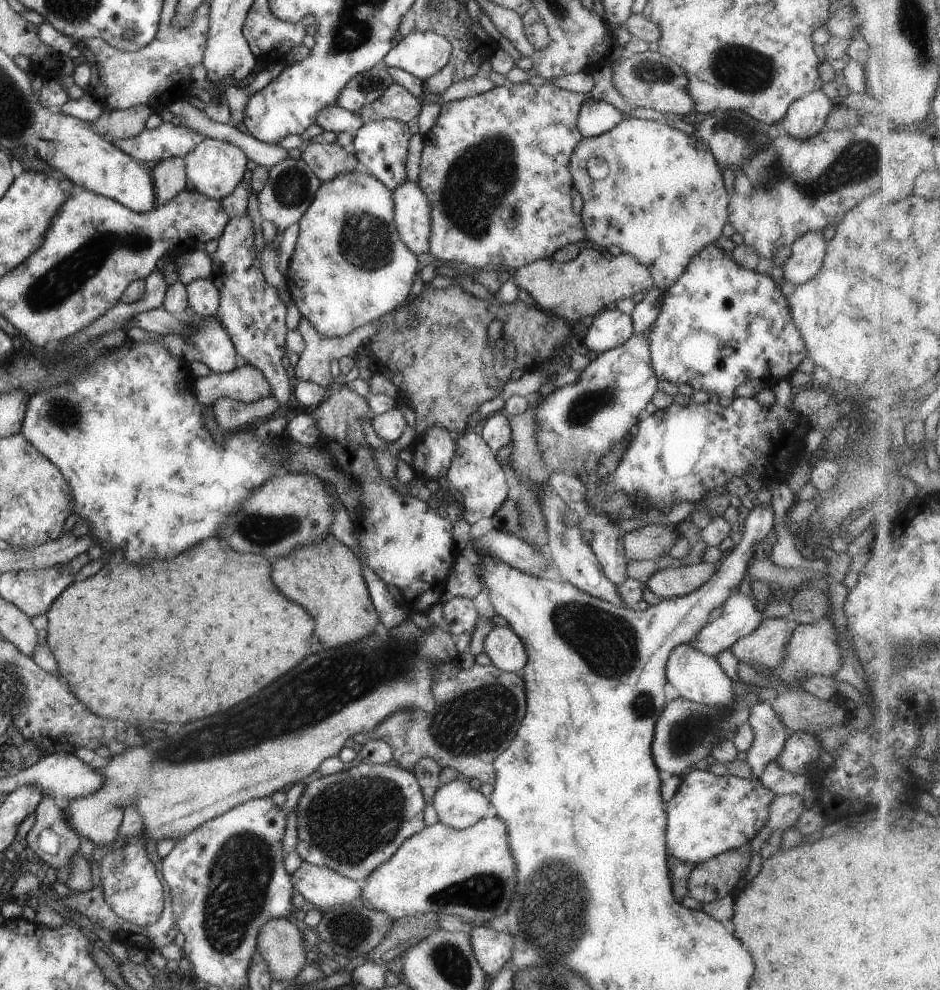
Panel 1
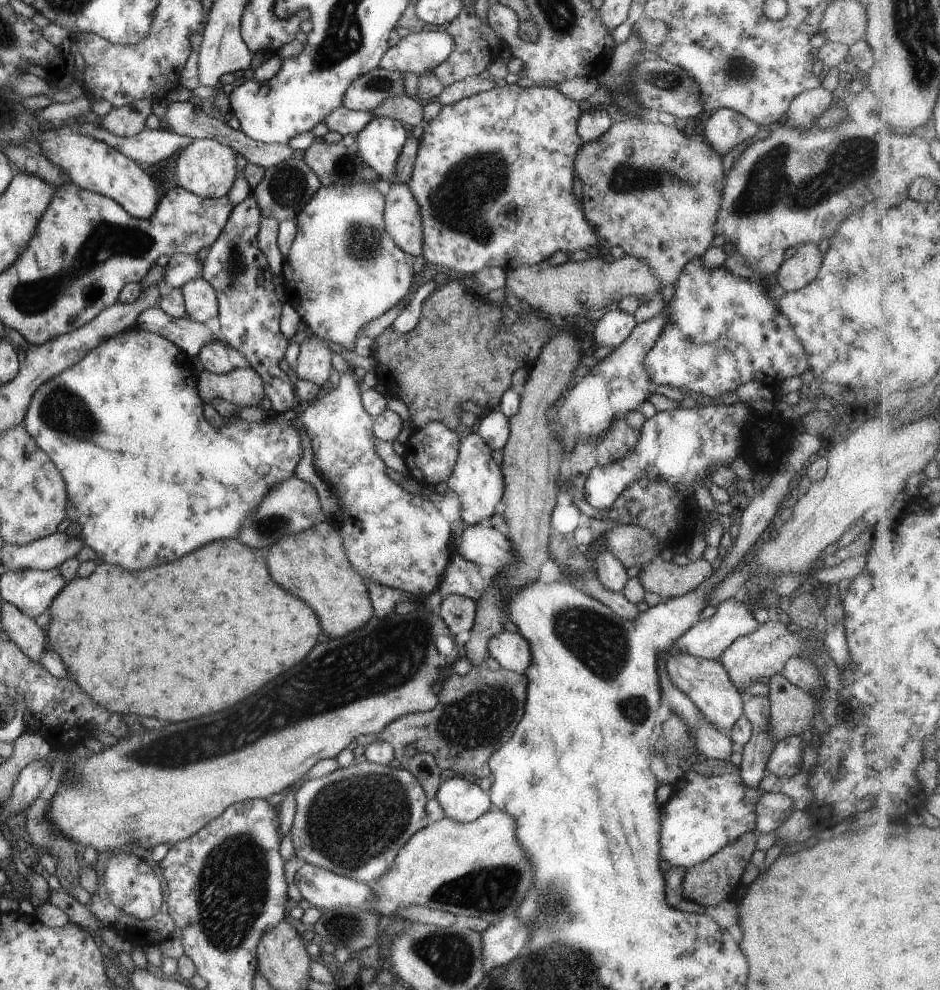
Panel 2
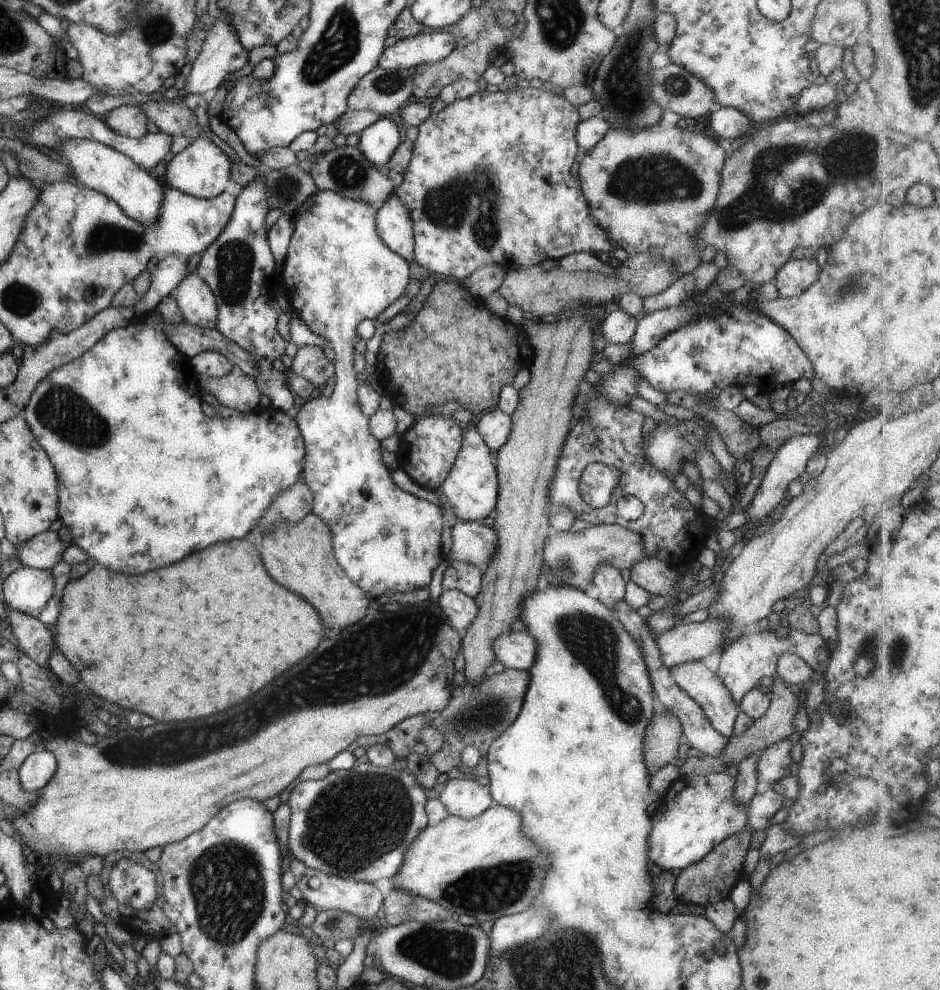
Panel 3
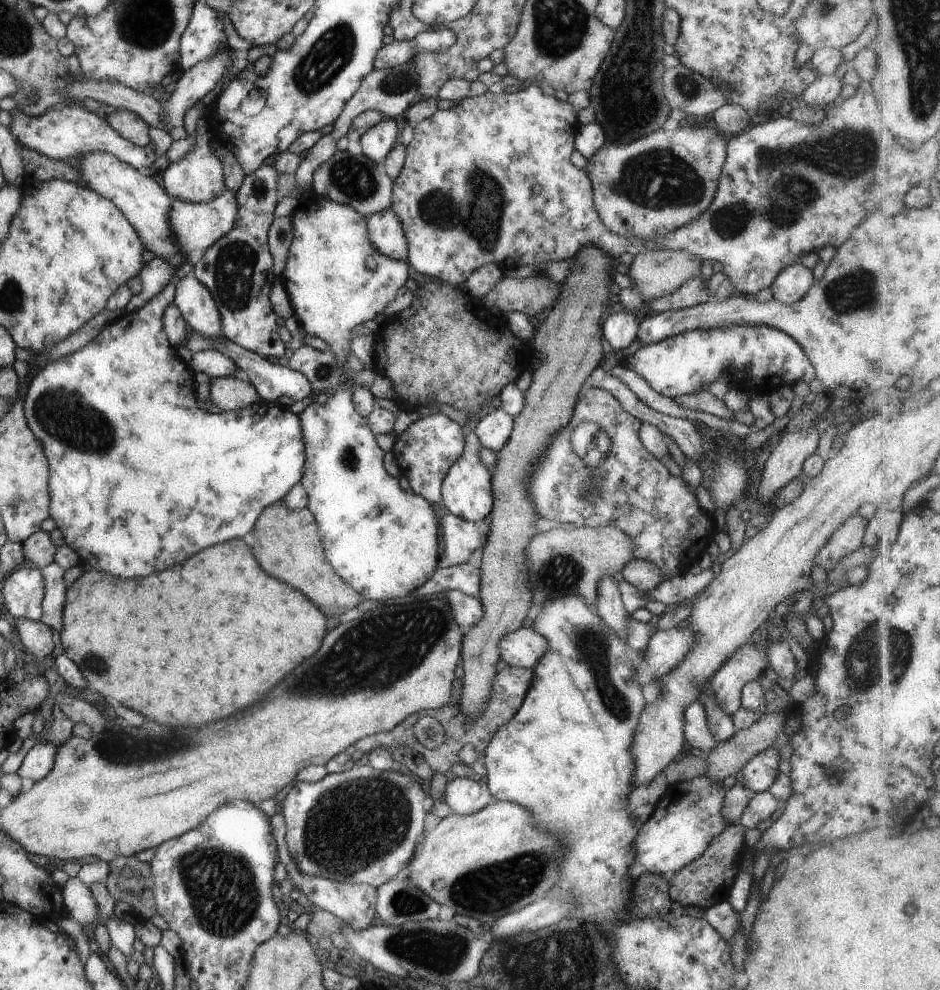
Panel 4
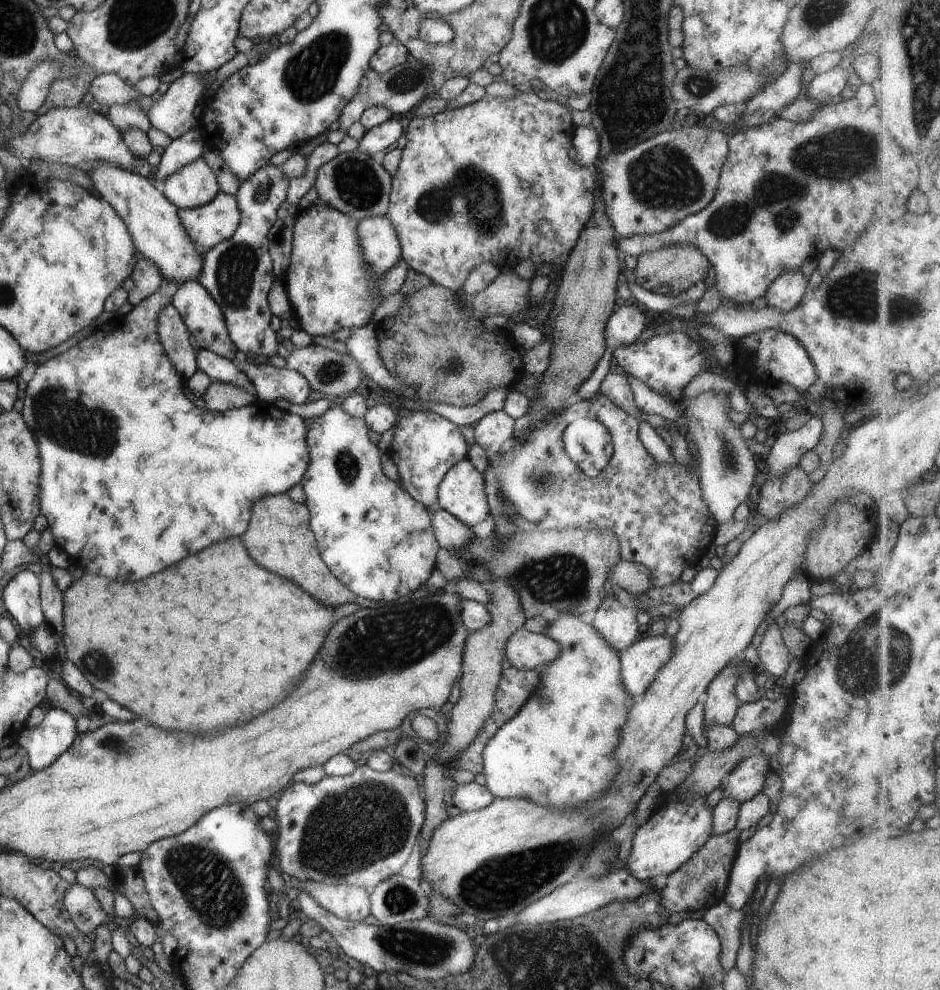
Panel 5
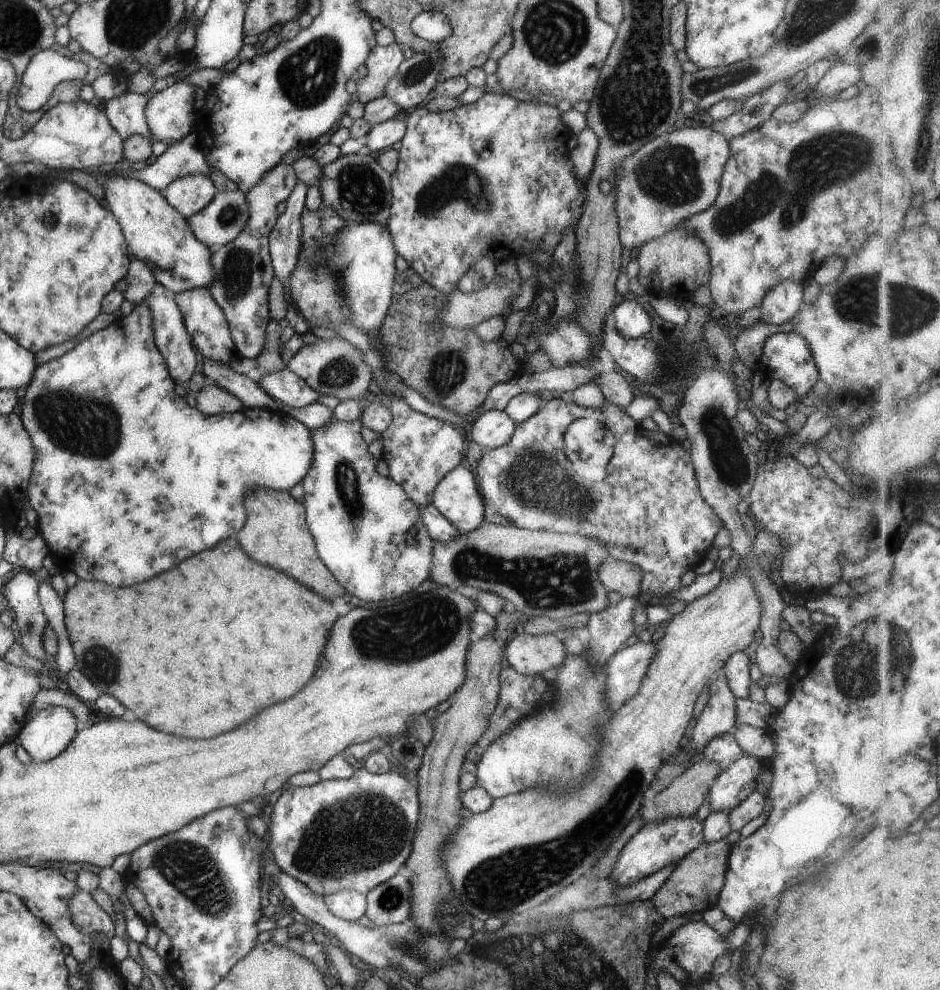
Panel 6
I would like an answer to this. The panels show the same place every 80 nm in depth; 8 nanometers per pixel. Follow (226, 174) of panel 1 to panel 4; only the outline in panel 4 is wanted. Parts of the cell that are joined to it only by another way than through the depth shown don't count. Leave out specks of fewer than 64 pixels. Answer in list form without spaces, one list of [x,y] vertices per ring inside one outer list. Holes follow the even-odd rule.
[[[200,129],[196,135],[194,147],[181,156],[181,158],[171,161],[165,168],[161,180],[163,180],[163,190],[169,198],[173,197],[192,203],[207,202],[221,194],[221,191],[225,189],[221,162],[219,158],[213,155],[211,141],[212,136],[209,132]]]

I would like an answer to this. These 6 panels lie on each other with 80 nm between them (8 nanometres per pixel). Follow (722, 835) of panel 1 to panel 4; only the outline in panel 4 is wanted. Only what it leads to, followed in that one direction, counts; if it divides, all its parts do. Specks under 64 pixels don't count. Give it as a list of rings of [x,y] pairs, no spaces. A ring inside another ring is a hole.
[[[703,775],[666,786],[654,804],[651,815],[634,838],[634,864],[638,873],[670,875],[704,853],[709,841],[728,827],[721,814],[725,788],[722,781],[710,781]]]

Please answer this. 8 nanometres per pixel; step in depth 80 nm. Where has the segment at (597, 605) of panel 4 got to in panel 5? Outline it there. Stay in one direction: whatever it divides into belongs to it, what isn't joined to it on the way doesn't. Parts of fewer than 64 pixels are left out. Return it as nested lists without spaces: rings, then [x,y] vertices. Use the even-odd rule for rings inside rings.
[[[604,594],[590,623],[612,649],[620,652],[637,637],[639,628],[635,622],[635,613],[640,609],[635,605],[622,605],[613,595]]]

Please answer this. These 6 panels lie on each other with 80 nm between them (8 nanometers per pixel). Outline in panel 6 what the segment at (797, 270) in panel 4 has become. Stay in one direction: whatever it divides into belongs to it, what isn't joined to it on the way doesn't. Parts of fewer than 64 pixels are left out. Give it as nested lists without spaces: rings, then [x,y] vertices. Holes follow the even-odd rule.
[[[781,281],[772,286],[760,302],[759,320],[777,325],[789,321],[802,305],[803,286],[804,283],[795,281]]]

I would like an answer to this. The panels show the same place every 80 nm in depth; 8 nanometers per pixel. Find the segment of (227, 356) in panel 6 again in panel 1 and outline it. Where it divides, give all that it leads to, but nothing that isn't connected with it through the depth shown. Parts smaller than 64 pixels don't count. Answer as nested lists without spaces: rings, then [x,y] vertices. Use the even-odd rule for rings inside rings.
[[[209,278],[195,279],[186,285],[188,306],[199,317],[215,316],[218,307],[218,289]]]

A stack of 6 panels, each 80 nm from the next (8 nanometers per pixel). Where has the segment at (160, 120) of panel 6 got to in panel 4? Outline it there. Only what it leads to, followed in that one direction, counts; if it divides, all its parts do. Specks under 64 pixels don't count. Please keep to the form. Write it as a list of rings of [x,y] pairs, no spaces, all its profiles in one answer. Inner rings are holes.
[[[228,45],[227,48],[229,48],[231,52],[226,51],[225,49],[219,49],[202,61],[197,61],[186,71],[182,71],[180,78],[175,82],[173,91],[170,94],[165,95],[167,100],[162,102],[163,106],[160,121],[164,126],[165,132],[169,134],[173,141],[181,140],[187,136],[185,134],[185,129],[183,129],[184,112],[193,106],[197,100],[200,100],[207,94],[207,92],[212,90],[213,86],[224,77],[226,69],[231,66],[231,62],[236,57],[236,54]]]

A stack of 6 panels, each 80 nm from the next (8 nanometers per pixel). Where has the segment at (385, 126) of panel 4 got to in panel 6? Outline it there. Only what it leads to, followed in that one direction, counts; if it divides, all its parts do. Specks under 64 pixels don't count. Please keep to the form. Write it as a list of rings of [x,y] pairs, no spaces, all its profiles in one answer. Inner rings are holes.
[[[404,114],[388,118],[379,124],[373,125],[365,134],[364,151],[377,152],[381,148],[391,146],[393,142],[401,140],[406,129]]]

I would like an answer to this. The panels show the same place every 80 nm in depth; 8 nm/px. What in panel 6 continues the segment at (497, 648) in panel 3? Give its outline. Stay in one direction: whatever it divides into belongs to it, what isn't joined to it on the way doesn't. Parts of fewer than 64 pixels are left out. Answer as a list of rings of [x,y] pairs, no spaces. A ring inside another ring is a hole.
[[[519,629],[516,632],[516,637],[509,640],[509,643],[504,646],[504,657],[507,662],[522,675],[540,676],[541,672],[548,668],[556,669],[564,661],[565,655],[560,638],[553,633],[530,635]]]

